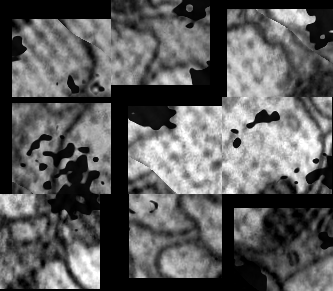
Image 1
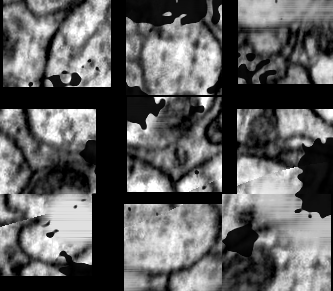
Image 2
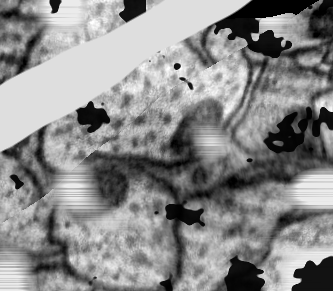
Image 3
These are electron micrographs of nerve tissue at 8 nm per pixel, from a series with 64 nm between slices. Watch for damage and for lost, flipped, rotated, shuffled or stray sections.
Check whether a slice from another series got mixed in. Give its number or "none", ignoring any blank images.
none

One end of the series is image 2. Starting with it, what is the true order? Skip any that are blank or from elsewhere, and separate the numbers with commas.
2, 1, 3

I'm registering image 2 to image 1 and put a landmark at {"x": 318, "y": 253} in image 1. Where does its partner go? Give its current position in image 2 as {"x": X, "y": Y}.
{"x": 206, "y": 157}

